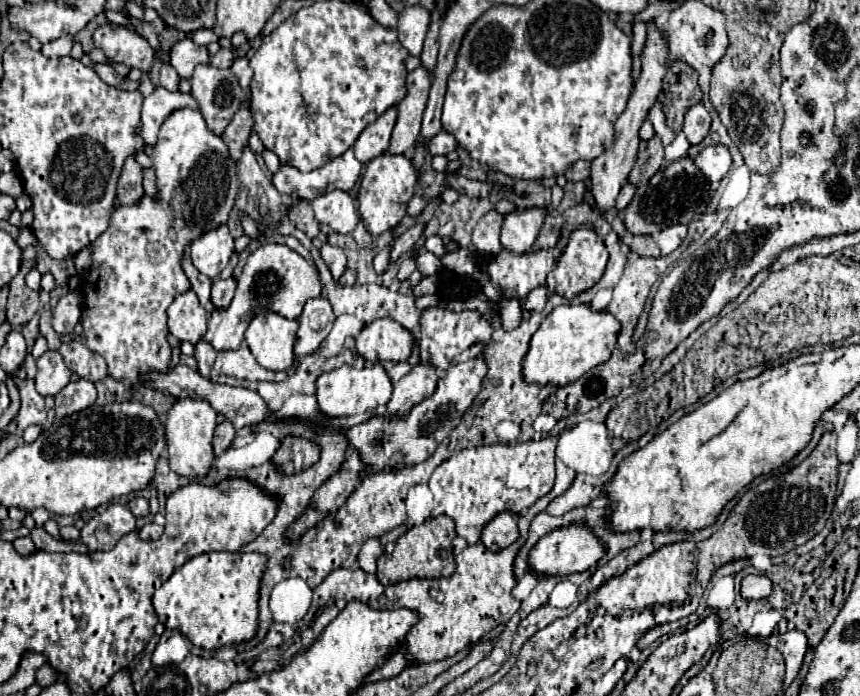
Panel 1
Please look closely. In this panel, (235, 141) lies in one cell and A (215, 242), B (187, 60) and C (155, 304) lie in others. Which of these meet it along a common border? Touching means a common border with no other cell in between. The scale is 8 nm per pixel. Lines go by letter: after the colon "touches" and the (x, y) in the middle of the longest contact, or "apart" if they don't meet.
A: apart
B: apart
C: touches (228, 149)

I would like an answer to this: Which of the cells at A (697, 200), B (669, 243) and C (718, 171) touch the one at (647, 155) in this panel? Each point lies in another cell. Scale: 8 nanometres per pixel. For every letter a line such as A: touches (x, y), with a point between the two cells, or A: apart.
A: touches (651, 177)
B: apart
C: apart

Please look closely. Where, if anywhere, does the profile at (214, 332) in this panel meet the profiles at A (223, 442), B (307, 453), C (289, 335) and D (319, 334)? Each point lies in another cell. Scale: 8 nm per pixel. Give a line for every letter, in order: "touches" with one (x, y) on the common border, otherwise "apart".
A: apart
B: apart
C: touches (263, 311)
D: touches (305, 303)

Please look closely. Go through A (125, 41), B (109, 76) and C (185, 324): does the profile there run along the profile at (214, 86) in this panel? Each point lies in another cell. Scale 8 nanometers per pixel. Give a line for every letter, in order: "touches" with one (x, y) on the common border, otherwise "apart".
A: apart
B: apart
C: apart

